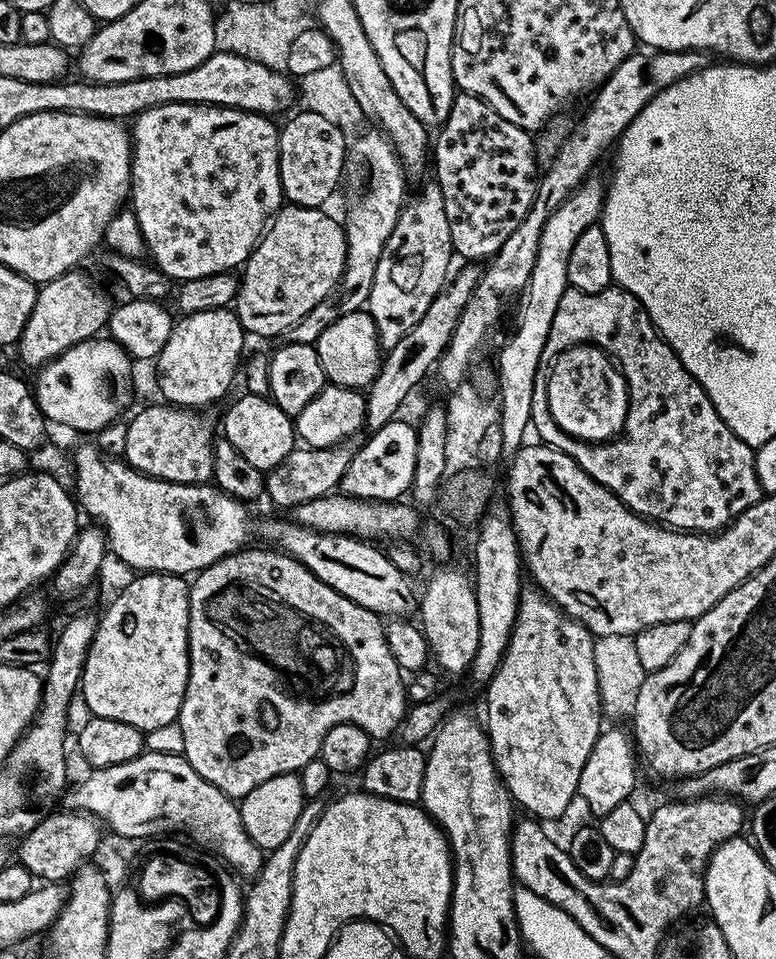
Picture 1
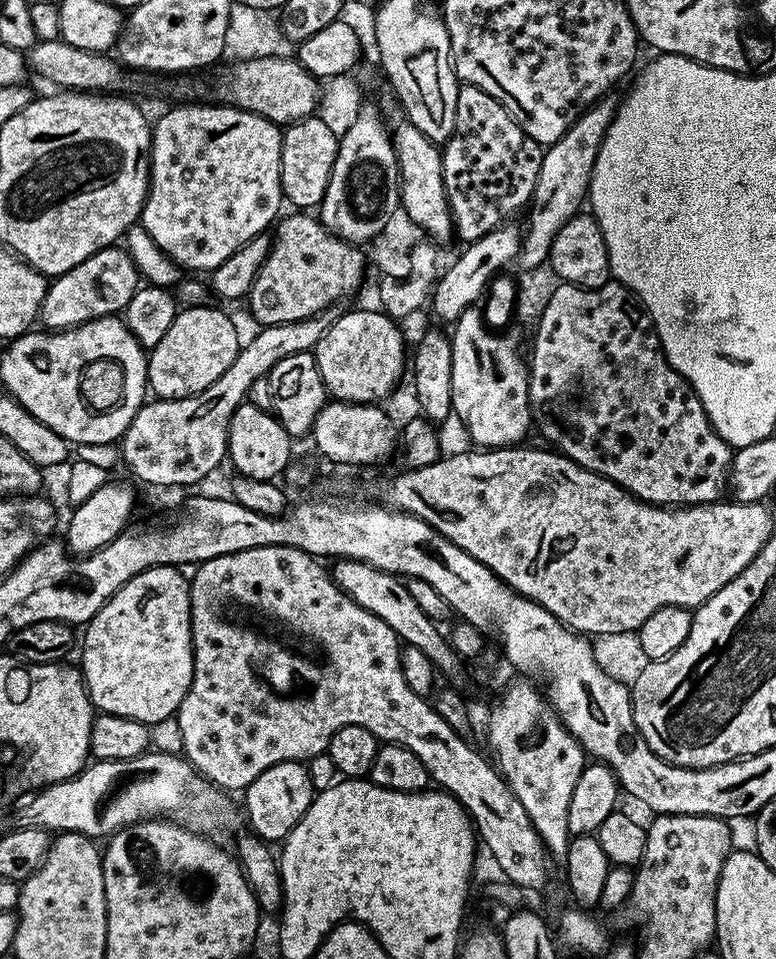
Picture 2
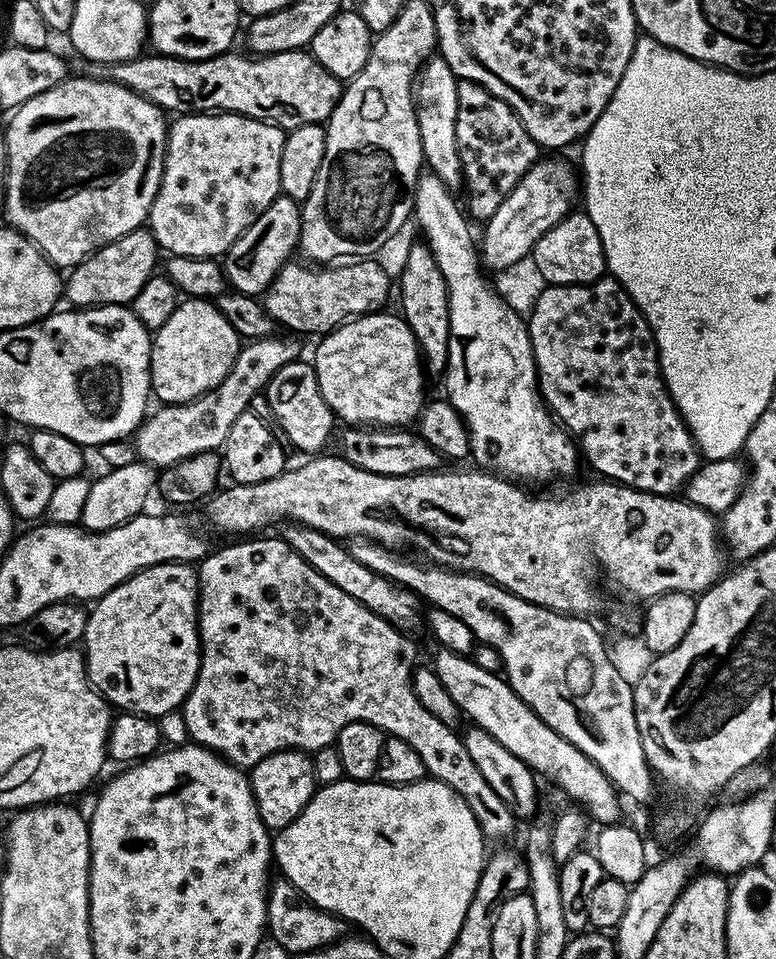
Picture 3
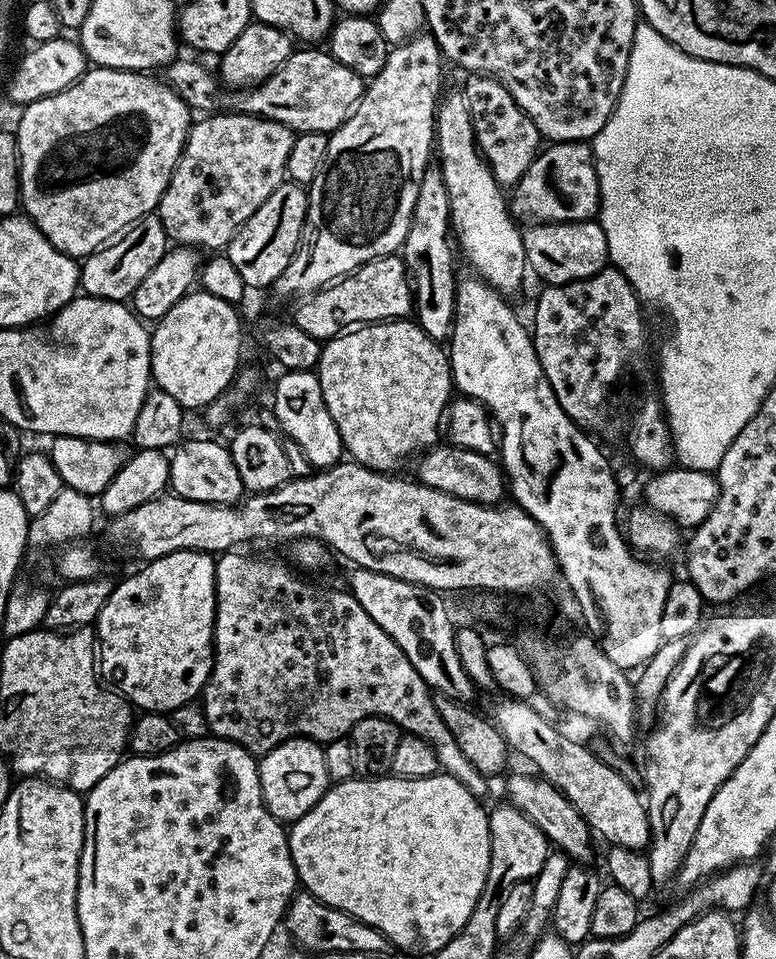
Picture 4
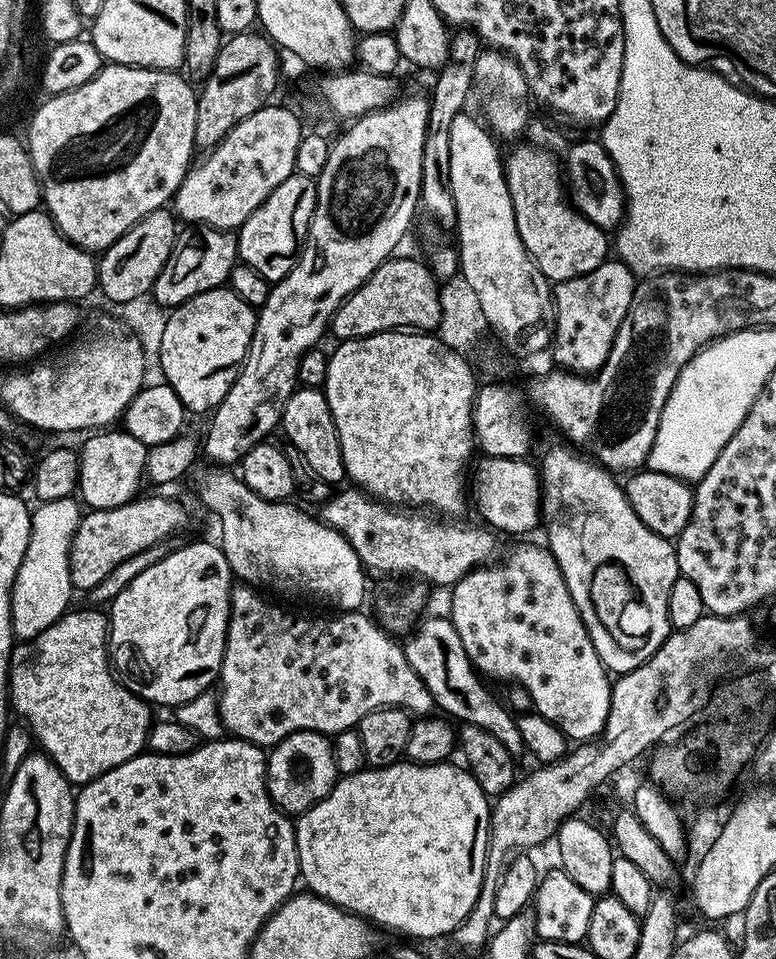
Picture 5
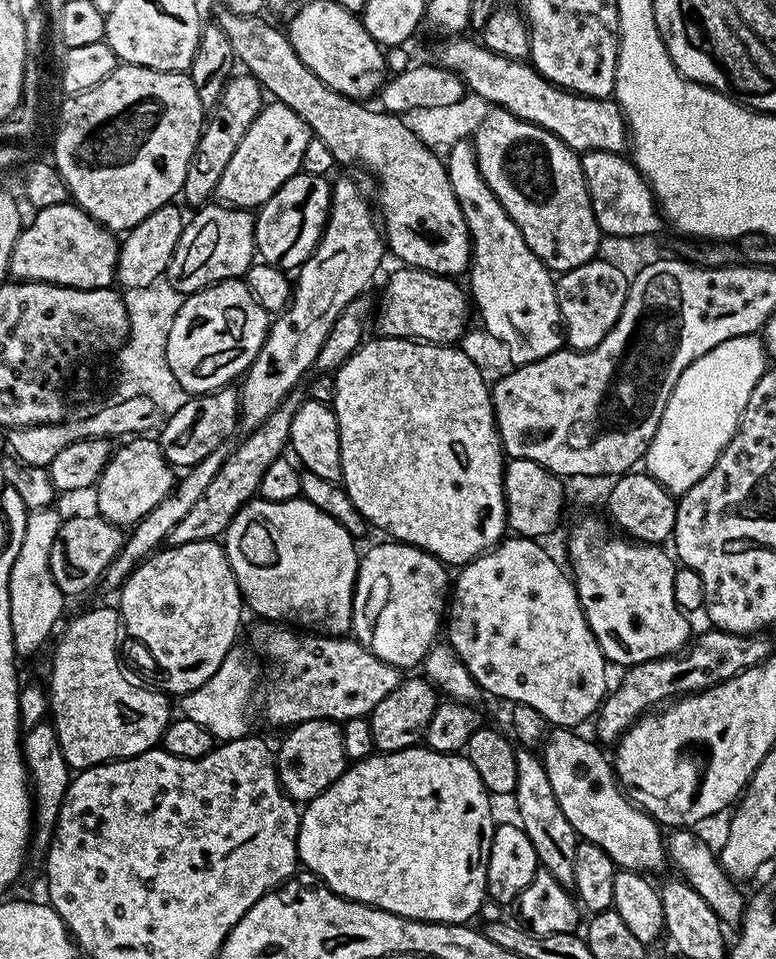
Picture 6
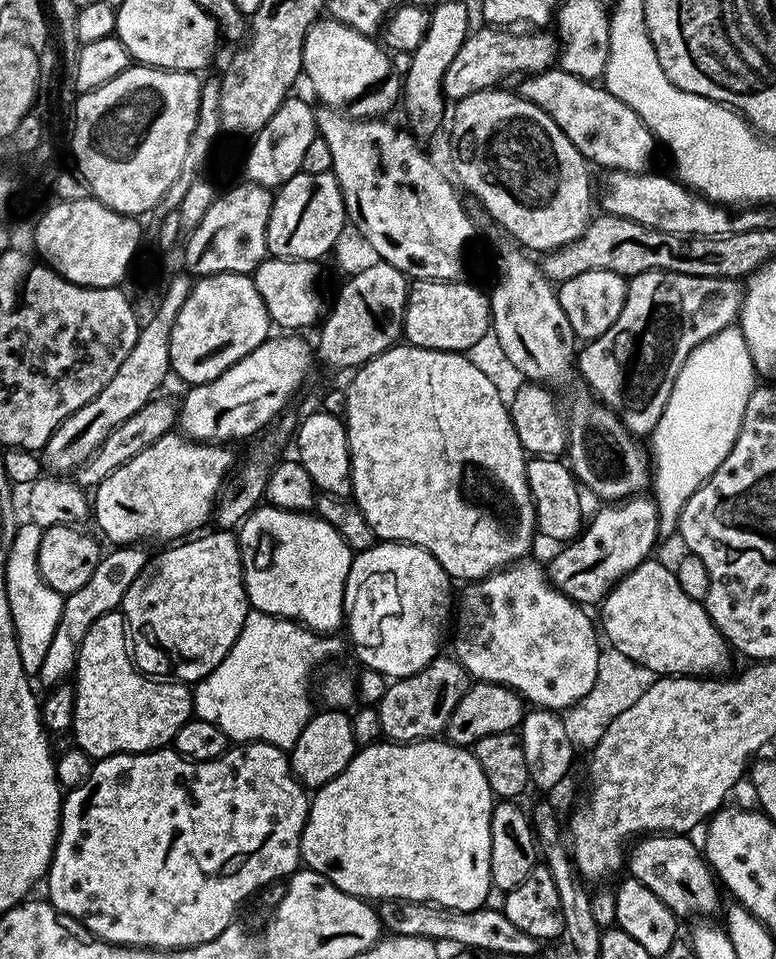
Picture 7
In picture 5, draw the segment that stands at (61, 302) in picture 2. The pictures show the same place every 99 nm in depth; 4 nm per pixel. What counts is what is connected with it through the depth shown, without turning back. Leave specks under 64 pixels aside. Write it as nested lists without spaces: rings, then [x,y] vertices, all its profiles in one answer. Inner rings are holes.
[[[167,207],[159,208],[146,214],[130,231],[104,249],[98,260],[98,288],[101,293],[104,291],[106,299],[123,306],[151,293],[158,274],[162,274],[162,266],[166,266],[172,247],[176,244],[176,224],[177,217]]]

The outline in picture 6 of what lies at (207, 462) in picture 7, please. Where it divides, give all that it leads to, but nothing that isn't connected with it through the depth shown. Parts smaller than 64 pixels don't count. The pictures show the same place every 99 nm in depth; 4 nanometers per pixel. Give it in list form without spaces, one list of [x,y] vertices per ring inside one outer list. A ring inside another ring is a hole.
[[[132,438],[121,444],[124,445],[121,448],[119,445],[113,451],[106,470],[102,470],[100,479],[94,485],[95,511],[117,526],[134,526],[143,516],[150,514],[150,510],[154,510],[158,502],[171,494],[174,487],[174,469],[162,454],[159,439]]]

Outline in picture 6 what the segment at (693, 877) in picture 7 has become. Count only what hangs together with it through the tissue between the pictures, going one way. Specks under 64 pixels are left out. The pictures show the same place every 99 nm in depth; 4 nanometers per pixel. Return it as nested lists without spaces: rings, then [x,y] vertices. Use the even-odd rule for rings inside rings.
[[[549,727],[542,741],[542,759],[544,769],[550,778],[550,786],[554,790],[554,798],[558,798],[558,806],[562,806],[562,814],[566,814],[570,826],[574,826],[577,837],[600,847],[612,859],[617,869],[626,872],[648,874],[651,868],[660,868],[666,864],[666,840],[660,831],[661,825],[653,820],[643,808],[637,808],[622,791],[614,771],[611,759],[604,757],[605,749],[595,739],[580,738],[571,727]]]

